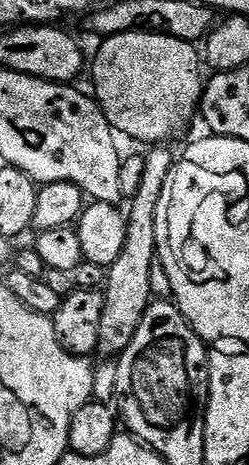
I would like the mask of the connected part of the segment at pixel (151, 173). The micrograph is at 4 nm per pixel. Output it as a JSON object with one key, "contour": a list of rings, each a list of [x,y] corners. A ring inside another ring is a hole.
{"contour":[[[157,146],[153,153],[145,156],[143,166],[143,182],[139,182],[139,190],[128,201],[127,242],[123,242],[123,250],[119,250],[119,258],[109,265],[103,291],[105,305],[103,318],[99,318],[100,351],[116,357],[124,352],[126,346],[135,338],[135,330],[139,330],[139,322],[145,316],[151,301],[154,299],[151,290],[151,268],[157,260],[157,211],[159,198],[163,194],[163,182],[167,182],[167,174],[171,174],[175,163],[175,156],[168,152],[168,147]]]}

